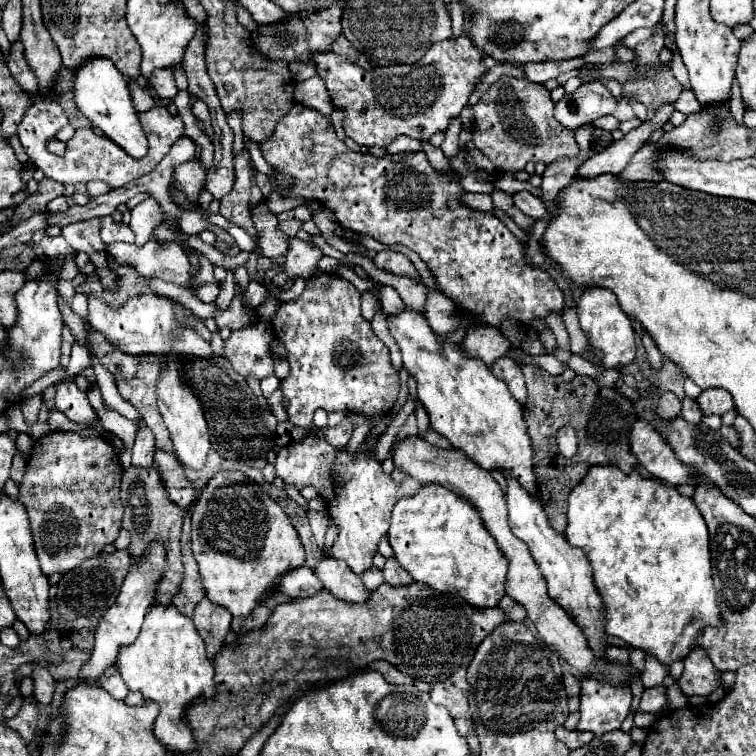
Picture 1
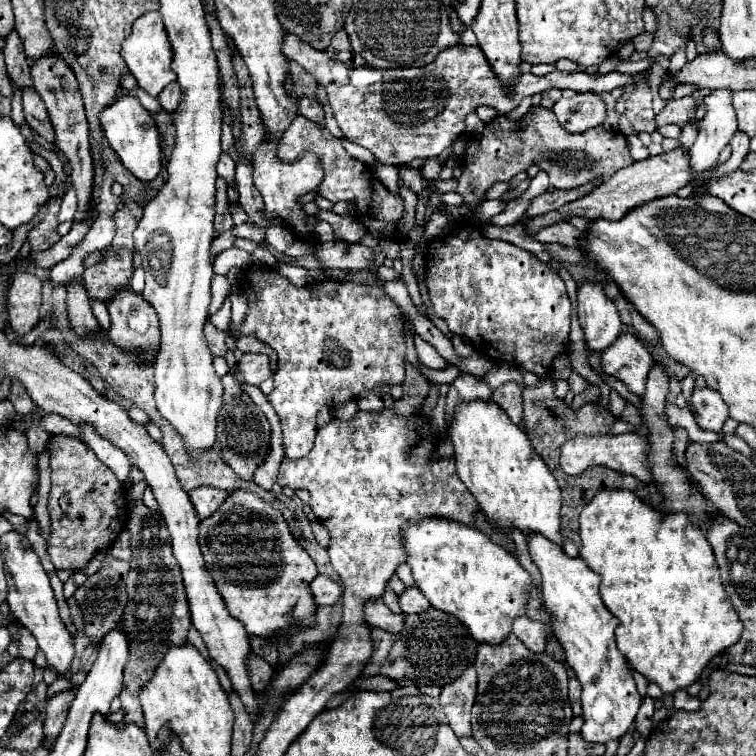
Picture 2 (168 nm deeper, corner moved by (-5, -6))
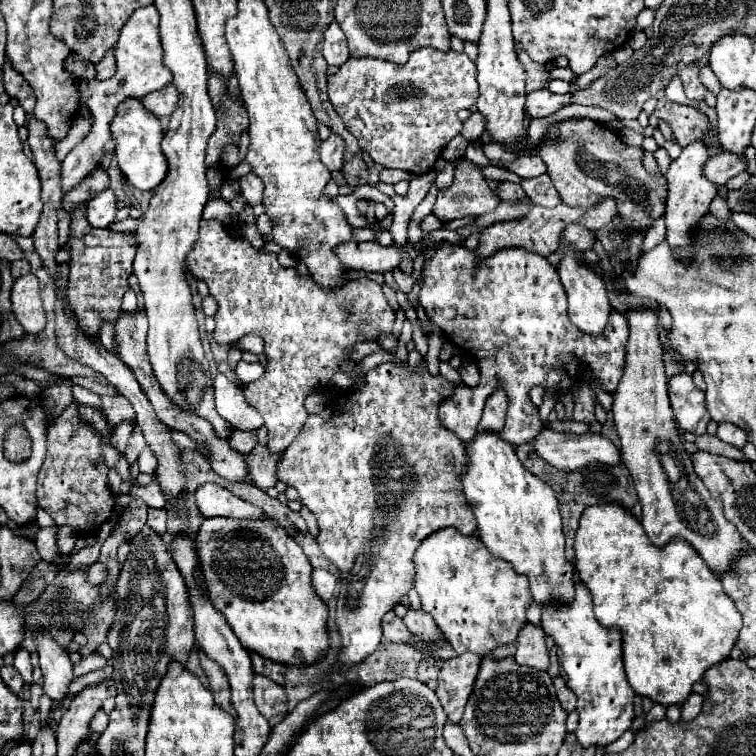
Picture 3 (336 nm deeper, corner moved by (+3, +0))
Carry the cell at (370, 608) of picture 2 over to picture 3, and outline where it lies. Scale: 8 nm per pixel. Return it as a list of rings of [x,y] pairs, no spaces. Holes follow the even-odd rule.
[[[387,612],[383,618],[383,640],[411,644],[411,638],[413,638],[413,634],[407,630],[403,620],[397,618],[395,612]]]

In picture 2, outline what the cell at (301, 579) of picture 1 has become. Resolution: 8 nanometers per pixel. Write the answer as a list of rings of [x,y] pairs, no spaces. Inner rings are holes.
[[[319,574],[313,582],[311,582],[311,592],[317,604],[335,604],[341,596],[341,588],[337,582],[333,582],[329,576]]]

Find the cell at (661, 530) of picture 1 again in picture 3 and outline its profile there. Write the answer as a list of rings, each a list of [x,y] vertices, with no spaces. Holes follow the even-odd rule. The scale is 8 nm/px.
[[[615,504],[589,506],[575,536],[575,572],[593,596],[595,616],[601,626],[617,626],[623,634],[623,662],[629,686],[661,706],[681,706],[707,668],[729,658],[741,630],[741,614],[725,594],[721,580],[711,574],[701,556],[681,540],[657,548],[649,542],[641,522]]]

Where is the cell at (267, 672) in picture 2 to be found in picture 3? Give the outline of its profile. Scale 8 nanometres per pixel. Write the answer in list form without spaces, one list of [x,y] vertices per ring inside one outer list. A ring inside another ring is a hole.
[[[267,676],[253,678],[253,694],[257,710],[269,720],[271,728],[275,728],[287,714],[287,694],[281,686],[277,686]]]

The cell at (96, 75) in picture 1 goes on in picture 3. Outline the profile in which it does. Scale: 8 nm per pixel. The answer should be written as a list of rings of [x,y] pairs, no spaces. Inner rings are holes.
[[[127,98],[119,104],[117,116],[111,126],[113,140],[115,140],[115,154],[119,160],[119,168],[125,174],[125,178],[139,190],[155,190],[167,176],[167,158],[161,150],[163,130],[151,112],[147,112],[137,98]]]

